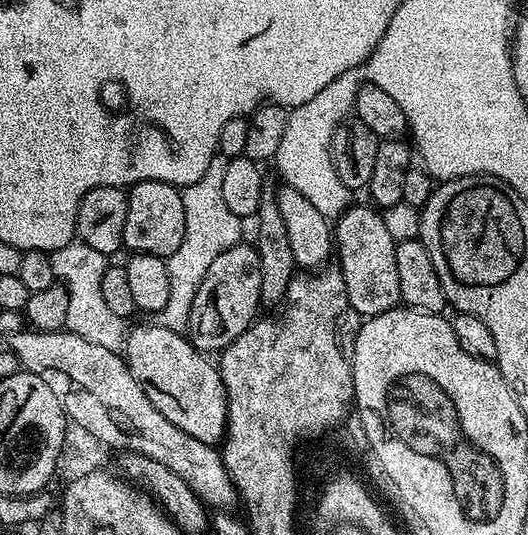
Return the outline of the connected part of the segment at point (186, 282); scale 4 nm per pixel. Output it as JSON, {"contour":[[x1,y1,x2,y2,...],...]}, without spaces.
{"contour":[[216,156,209,164,209,168,205,168,201,180,182,187,185,236,181,239,181,248,177,248,177,252,173,252,167,259,169,300,157,315,158,321,170,330,182,331,188,325,193,308,193,296,197,296,197,288,201,288,201,280,205,272,209,272,209,264,213,264,213,260,217,260,221,252,233,248,237,244,236,240,242,239,239,237,243,234,244,223,237,216,233,216,233,212,229,212,221,192,227,163,228,159]]}

